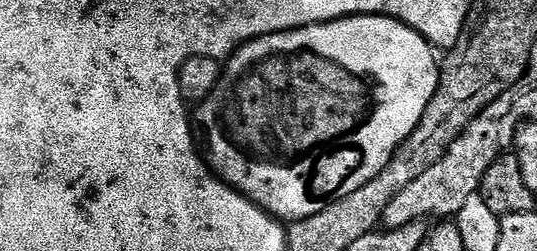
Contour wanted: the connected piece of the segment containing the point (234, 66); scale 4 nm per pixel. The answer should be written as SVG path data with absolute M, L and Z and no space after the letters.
M344 16L342 20L330 20L327 24L314 24L304 28L294 28L288 32L278 32L262 36L232 52L223 69L223 76L209 98L199 105L199 120L207 127L207 144L211 147L209 163L212 172L225 181L230 188L235 188L264 208L268 214L280 222L304 220L341 198L349 198L353 190L361 190L374 176L390 162L397 149L413 134L421 122L429 102L439 85L440 61L436 49L428 44L425 37L417 34L407 24L394 20L392 16Z

